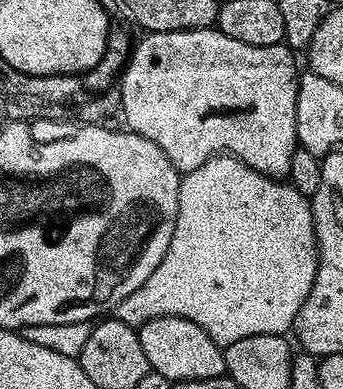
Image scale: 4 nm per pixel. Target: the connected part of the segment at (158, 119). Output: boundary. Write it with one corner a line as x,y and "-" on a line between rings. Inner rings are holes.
191,29
148,33
135,42
132,55
119,76
123,124
142,139
150,139
174,163
181,174
202,167
212,157
231,155
267,177
287,178
297,151
296,108
298,107
297,54
281,43
254,47
238,43
219,29

